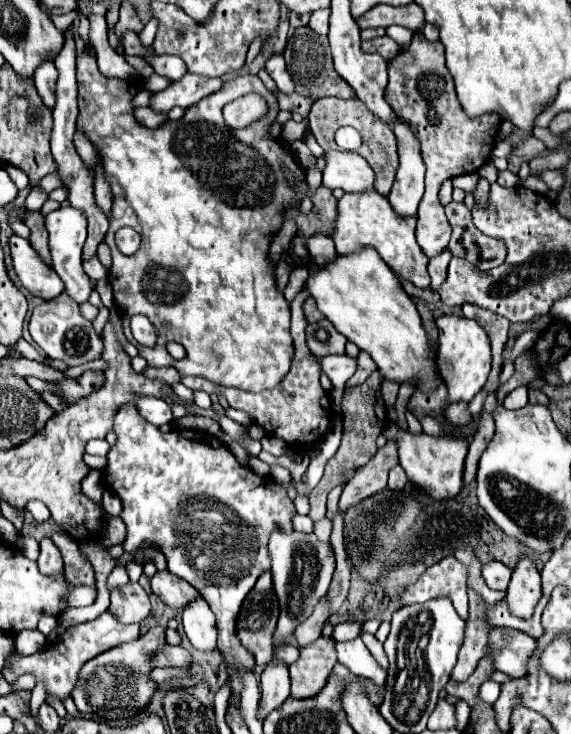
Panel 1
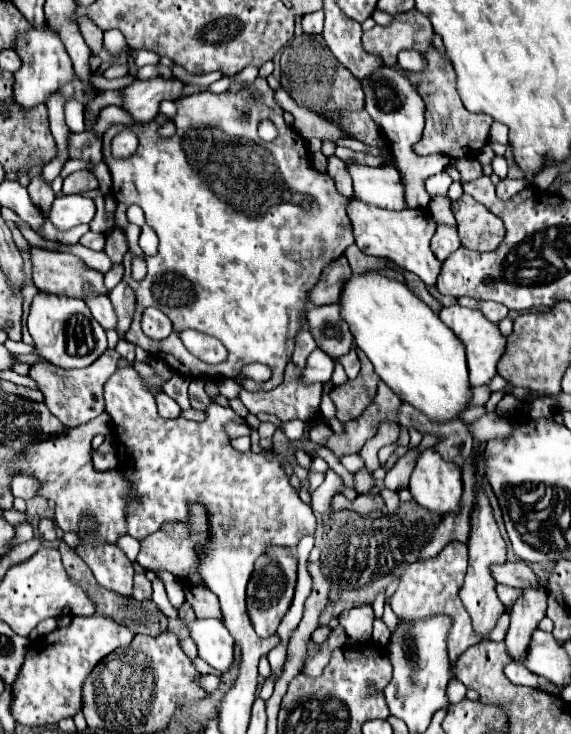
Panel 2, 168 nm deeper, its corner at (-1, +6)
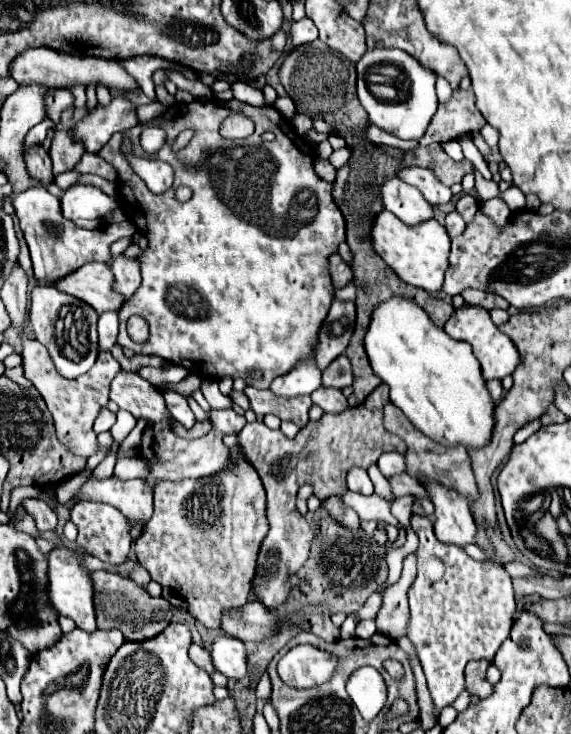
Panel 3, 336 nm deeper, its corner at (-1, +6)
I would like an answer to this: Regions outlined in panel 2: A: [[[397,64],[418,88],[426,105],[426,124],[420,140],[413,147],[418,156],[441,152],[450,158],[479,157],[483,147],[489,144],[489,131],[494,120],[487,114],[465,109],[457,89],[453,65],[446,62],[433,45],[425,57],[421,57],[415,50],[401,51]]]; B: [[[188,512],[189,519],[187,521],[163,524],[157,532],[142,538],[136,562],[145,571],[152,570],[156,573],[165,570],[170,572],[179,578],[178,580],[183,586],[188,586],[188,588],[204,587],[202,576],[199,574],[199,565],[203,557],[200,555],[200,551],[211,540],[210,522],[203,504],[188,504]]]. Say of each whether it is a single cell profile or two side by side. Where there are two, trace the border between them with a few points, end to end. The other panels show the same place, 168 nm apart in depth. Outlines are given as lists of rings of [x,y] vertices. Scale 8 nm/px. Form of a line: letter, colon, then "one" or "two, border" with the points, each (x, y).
A: two, border (424, 57), (426, 64), (422, 71), (404, 71)
B: one

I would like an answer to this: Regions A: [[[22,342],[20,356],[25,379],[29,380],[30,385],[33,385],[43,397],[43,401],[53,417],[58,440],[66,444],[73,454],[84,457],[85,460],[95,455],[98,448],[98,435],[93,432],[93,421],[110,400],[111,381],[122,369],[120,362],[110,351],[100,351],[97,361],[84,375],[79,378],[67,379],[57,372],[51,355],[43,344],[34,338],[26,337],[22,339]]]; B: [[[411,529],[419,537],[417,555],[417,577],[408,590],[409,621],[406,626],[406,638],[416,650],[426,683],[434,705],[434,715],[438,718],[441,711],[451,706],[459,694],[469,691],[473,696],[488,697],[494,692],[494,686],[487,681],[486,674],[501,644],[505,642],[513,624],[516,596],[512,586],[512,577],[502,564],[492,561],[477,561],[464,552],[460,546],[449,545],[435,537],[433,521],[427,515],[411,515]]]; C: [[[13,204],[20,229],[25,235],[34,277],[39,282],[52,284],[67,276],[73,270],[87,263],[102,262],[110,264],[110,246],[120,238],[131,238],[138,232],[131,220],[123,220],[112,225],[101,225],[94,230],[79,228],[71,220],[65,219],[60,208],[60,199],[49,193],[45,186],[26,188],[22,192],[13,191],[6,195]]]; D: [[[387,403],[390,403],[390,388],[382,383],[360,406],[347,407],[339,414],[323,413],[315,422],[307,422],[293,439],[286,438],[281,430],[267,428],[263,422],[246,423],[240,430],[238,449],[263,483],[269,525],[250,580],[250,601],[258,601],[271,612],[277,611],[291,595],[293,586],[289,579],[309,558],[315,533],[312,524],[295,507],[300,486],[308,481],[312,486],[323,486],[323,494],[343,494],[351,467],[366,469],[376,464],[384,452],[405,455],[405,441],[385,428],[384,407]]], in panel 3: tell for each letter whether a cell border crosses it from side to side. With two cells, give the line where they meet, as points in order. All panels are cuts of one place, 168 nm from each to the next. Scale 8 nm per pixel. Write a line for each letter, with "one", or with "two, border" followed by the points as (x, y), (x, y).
A: one
B: two, border (491, 659), (485, 657), (472, 658), (465, 665), (463, 675), (466, 690)
C: one
D: one

